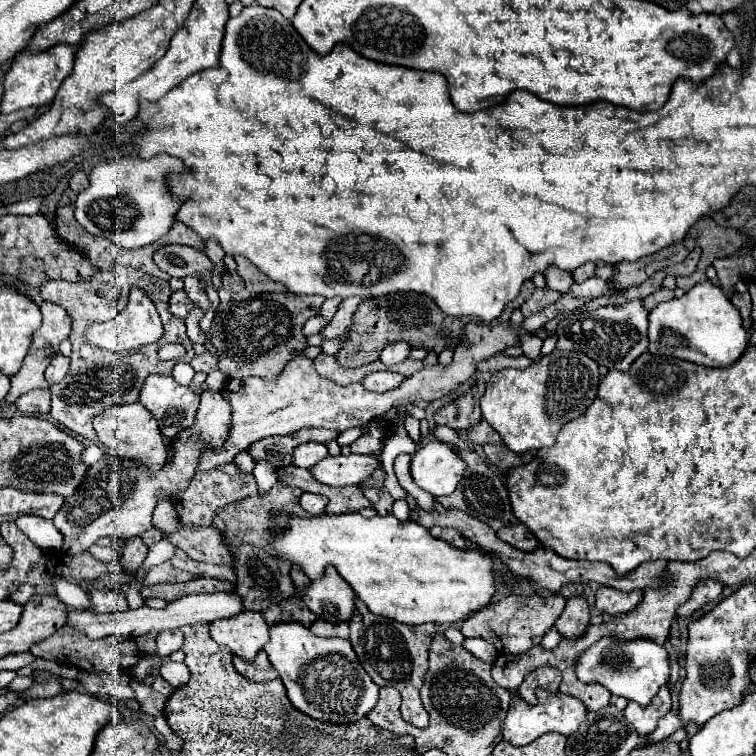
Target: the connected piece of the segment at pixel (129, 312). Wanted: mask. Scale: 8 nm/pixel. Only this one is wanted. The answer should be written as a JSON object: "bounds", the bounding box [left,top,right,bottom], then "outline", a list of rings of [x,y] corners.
{"bounds":[87,289,163,353],"outline":[[[141,289],[131,291],[129,305],[125,307],[125,311],[117,313],[111,321],[95,323],[87,331],[87,341],[89,343],[93,343],[97,347],[105,347],[105,349],[115,351],[115,353],[133,351],[133,349],[139,349],[143,345],[157,343],[161,337],[163,337],[163,323],[159,319],[159,313],[155,311],[155,303],[151,303],[151,299]]]}

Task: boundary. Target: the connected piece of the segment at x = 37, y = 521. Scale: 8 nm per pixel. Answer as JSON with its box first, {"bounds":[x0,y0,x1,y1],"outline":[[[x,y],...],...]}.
{"bounds":[15,515,63,551],"outline":[[[23,515],[23,517],[17,517],[15,523],[37,547],[43,547],[43,551],[61,549],[63,535],[57,531],[53,521],[47,521],[37,515]]]}

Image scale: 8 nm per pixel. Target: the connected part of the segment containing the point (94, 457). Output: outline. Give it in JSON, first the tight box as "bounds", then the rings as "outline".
{"bounds":[83,445,105,465],"outline":[[[89,445],[85,451],[83,451],[83,461],[89,465],[89,463],[97,463],[101,457],[105,455],[105,451],[97,445]]]}

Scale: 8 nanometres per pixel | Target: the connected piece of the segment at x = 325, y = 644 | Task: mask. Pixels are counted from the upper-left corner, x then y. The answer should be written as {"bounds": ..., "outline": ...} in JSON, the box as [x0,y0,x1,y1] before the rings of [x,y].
{"bounds":[263,621,379,723],"outline":[[[291,621],[291,623],[277,623],[271,627],[271,641],[263,647],[269,655],[271,665],[279,671],[279,677],[287,689],[289,701],[305,715],[321,721],[331,723],[353,723],[361,717],[365,717],[377,703],[379,687],[373,683],[373,679],[367,675],[367,671],[361,667],[351,643],[347,639],[327,639],[313,635],[303,623]]]}

